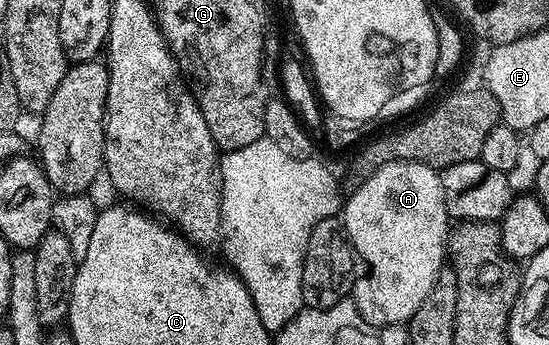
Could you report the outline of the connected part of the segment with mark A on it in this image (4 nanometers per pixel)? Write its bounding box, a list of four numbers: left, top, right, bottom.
[343,162,451,326]

